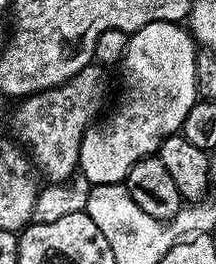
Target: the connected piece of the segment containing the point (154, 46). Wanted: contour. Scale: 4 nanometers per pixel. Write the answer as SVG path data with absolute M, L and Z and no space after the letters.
M152 22L129 34L127 52L119 67L125 87L117 98L117 107L108 111L109 119L89 126L79 146L79 174L89 181L90 187L103 184L121 184L139 160L152 158L158 153L165 138L180 131L187 112L199 101L195 84L195 56L199 49L184 25L176 22Z

